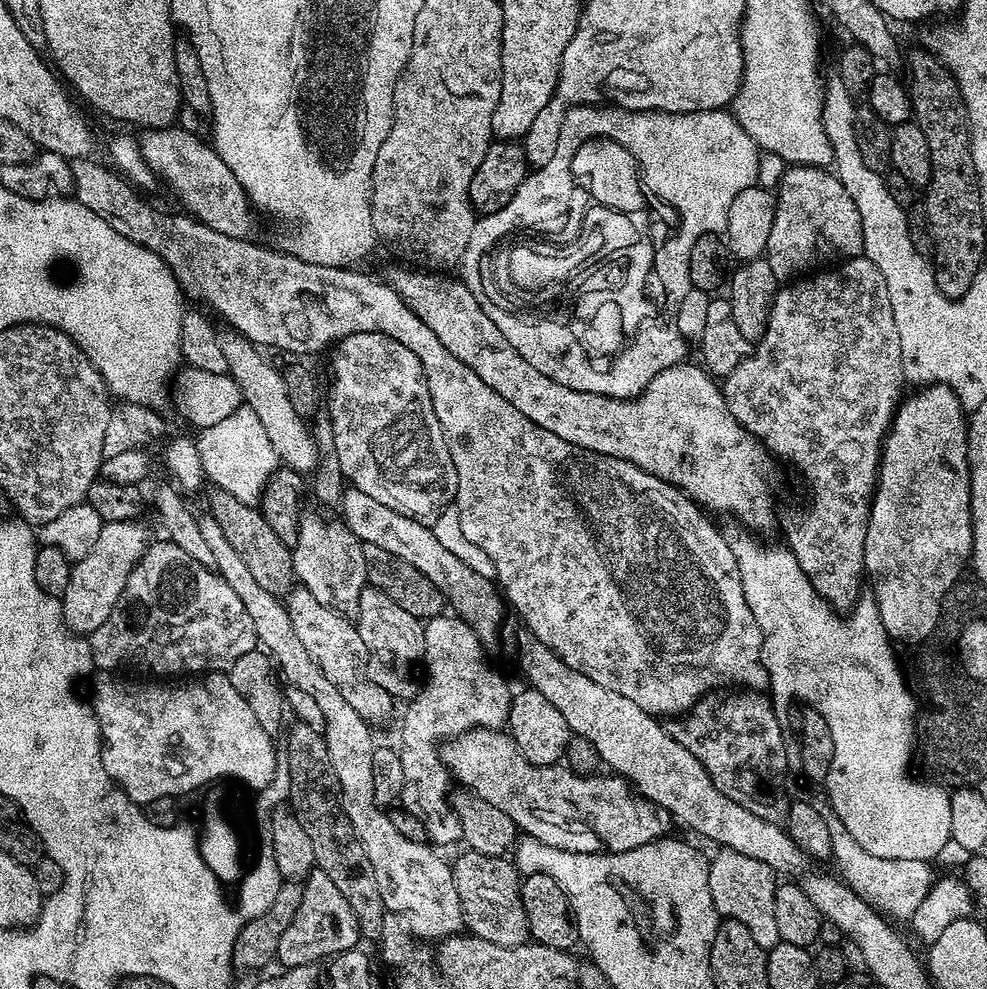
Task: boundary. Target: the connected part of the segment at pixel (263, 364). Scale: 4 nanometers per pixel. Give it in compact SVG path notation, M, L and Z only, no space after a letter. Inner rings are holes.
M235 330L225 331L220 341L228 367L227 375L238 382L243 403L258 414L258 422L262 422L266 438L270 438L270 446L274 446L277 461L301 474L315 473L318 467L316 440L312 437L311 427L302 417L294 414L294 406L290 406L283 371L279 367L276 369L257 345Z

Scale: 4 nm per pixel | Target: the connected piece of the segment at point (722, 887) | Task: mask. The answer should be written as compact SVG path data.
M720 848L717 856L711 857L708 865L710 874L710 898L714 898L717 917L724 920L737 920L746 926L754 942L765 950L781 943L777 920L774 919L774 898L778 885L777 873L770 870L758 858L746 858L738 850Z

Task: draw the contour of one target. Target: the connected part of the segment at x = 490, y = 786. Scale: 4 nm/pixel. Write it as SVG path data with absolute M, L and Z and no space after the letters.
M483 726L472 728L463 736L455 737L443 749L442 755L449 773L455 779L457 776L467 791L482 798L482 802L490 802L490 806L502 810L502 814L506 814L506 818L510 818L510 822L514 822L523 835L533 836L540 844L554 846L566 852L625 852L648 844L651 840L659 840L665 835L665 817L661 809L637 794L623 776L579 776L563 763L546 766L532 764L517 750L516 743L507 731Z

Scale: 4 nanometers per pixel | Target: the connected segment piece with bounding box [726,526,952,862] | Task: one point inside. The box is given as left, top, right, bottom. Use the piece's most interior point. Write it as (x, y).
(843, 669)

